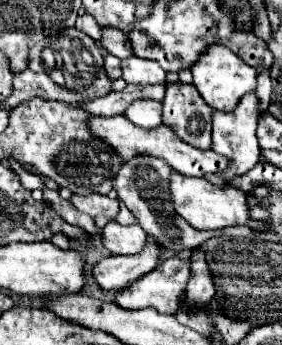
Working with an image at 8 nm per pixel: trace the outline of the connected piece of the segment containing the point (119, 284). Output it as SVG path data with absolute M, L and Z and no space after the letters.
M149 237L149 243L145 245L145 251L137 255L111 255L107 259L101 259L93 265L93 279L99 283L103 291L119 293L127 289L131 283L135 283L145 273L153 271L157 267L159 247Z

